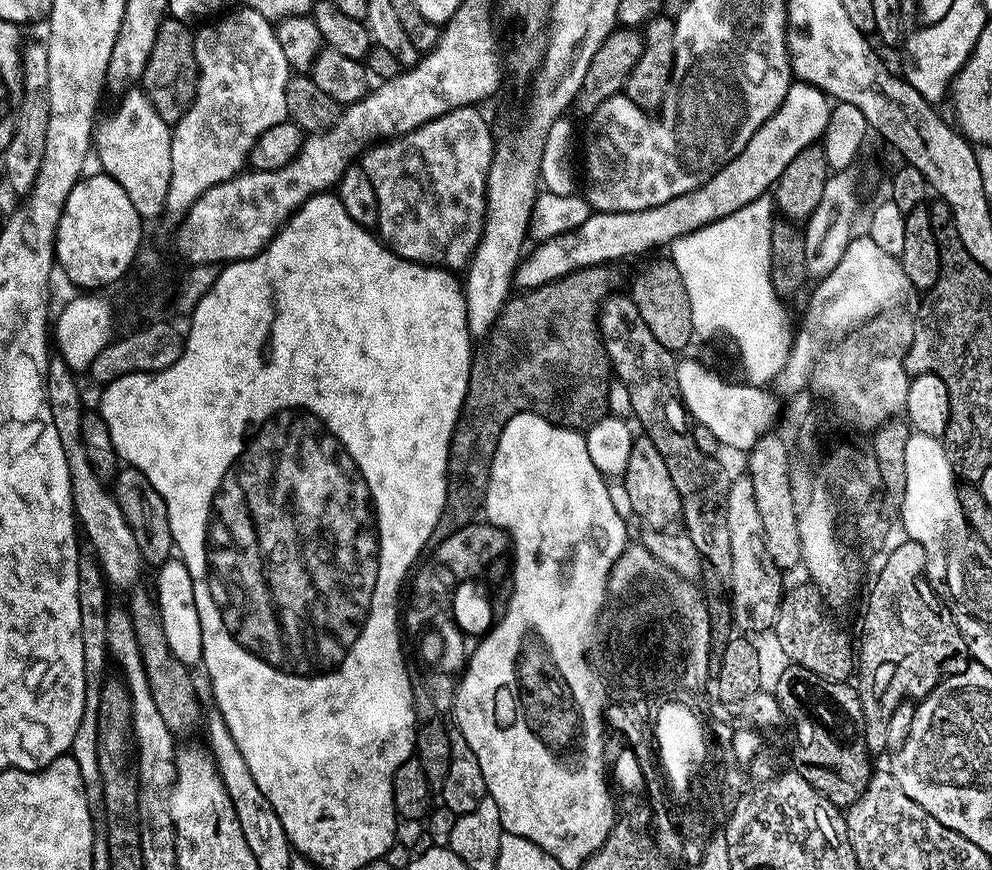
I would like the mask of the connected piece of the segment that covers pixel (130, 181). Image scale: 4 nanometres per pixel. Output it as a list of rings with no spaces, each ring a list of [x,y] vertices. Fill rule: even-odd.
[[[128,90],[121,96],[124,97],[121,98],[120,105],[109,114],[108,120],[101,119],[95,125],[94,156],[100,159],[100,164],[104,167],[101,168],[103,175],[113,176],[118,186],[126,190],[126,198],[134,202],[134,210],[138,210],[140,217],[148,218],[148,216],[156,215],[159,217],[164,211],[167,188],[170,186],[170,150],[173,129],[160,117],[158,110],[154,110],[150,98],[143,90]]]

